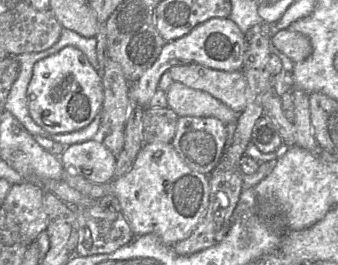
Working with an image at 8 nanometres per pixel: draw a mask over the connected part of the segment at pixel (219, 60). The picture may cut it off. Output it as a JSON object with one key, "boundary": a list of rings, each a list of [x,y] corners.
{"boundary":[[[212,18],[192,29],[188,34],[183,37],[166,42],[163,46],[158,58],[153,65],[148,68],[140,78],[132,84],[129,89],[129,98],[134,98],[138,104],[147,108],[148,104],[158,90],[158,84],[161,76],[169,71],[173,66],[182,63],[197,63],[205,67],[209,67],[216,70],[222,70],[227,72],[240,71],[244,64],[244,55],[246,51],[246,37],[239,27],[228,18]]]}

